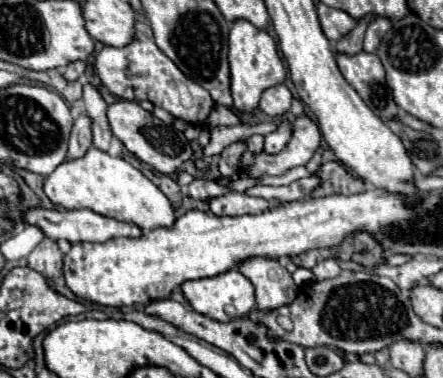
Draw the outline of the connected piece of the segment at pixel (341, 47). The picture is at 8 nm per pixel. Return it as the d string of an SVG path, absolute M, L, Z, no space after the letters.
M369 17L359 19L357 27L351 33L347 33L341 41L335 43L335 51L343 53L343 55L357 55L357 53L361 53L361 49L363 49L363 35L365 35L367 25L369 25Z

